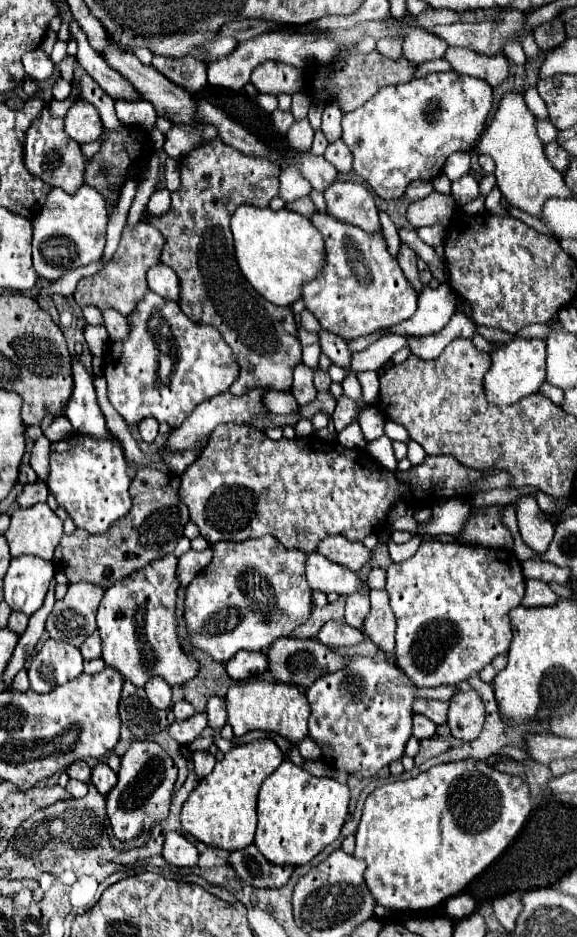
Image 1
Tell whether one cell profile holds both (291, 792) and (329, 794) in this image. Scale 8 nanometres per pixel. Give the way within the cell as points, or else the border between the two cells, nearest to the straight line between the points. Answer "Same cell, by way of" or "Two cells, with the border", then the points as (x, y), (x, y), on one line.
Same cell, by way of (310, 799), (325, 792)

